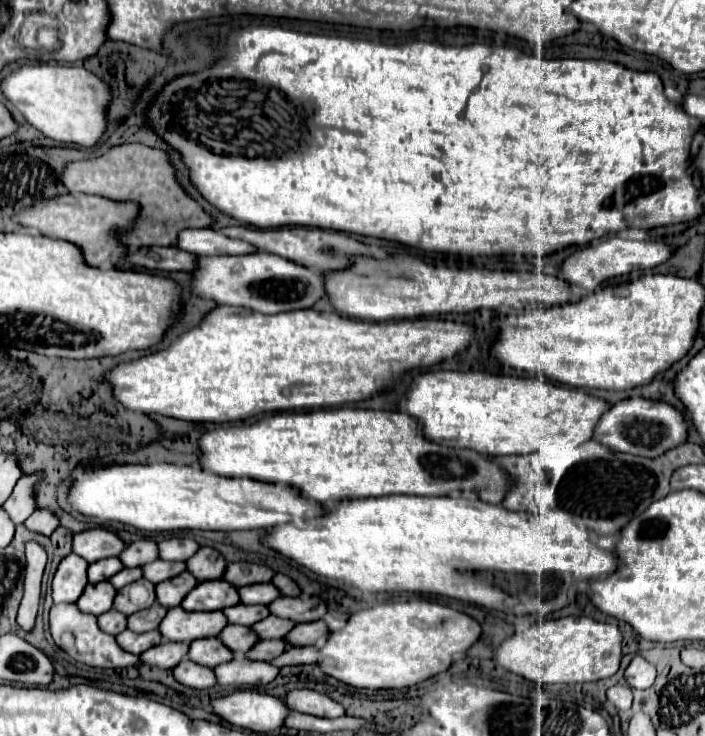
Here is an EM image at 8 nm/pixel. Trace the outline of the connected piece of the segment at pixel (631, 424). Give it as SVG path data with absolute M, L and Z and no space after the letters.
M630 397L630 399L616 401L614 405L608 407L608 411L600 415L594 427L592 439L620 453L634 453L640 457L658 457L662 455L662 451L668 451L670 447L684 443L686 435L688 435L688 425L680 411L676 411L668 403Z

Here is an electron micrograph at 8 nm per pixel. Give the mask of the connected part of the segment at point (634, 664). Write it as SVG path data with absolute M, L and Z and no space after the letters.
M634 655L624 671L624 677L632 689L648 689L656 679L656 669L640 655Z

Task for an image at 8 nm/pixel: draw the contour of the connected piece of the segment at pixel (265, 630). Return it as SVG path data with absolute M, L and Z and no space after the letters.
M270 615L270 617L254 623L252 631L258 635L258 639L280 639L286 635L286 631L290 631L290 627L294 627L292 621L276 619Z

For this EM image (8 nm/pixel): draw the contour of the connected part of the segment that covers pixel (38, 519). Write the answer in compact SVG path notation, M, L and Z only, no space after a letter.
M34 511L34 513L26 519L24 527L26 527L28 531L32 531L32 533L40 533L40 535L50 537L52 531L58 527L58 519L56 519L52 513L48 513L48 511Z

